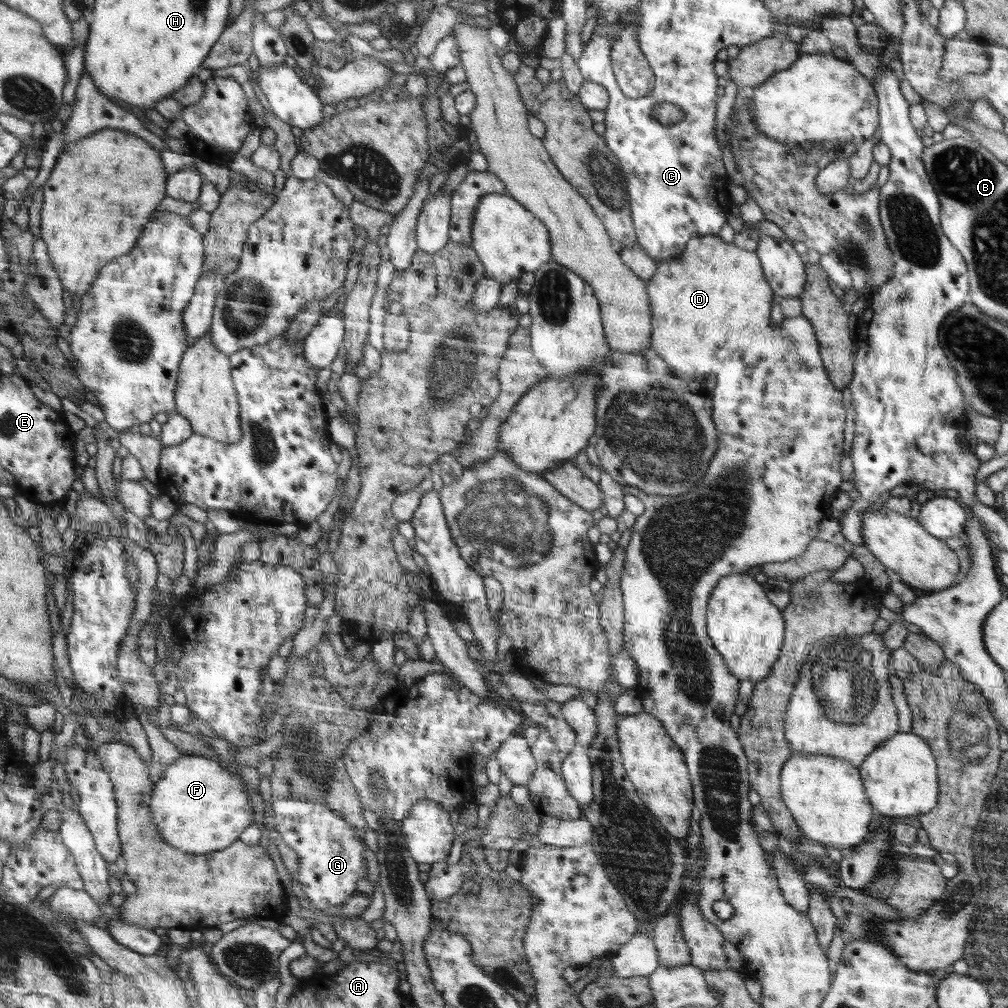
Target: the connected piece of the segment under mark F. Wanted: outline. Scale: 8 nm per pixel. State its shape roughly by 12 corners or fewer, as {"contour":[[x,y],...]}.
{"contour":[[182,755],[153,784],[162,838],[226,849],[252,824],[228,767]]}

